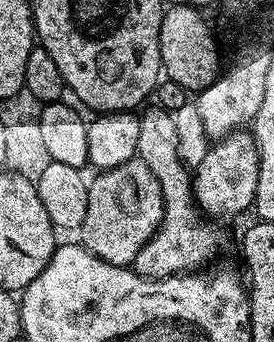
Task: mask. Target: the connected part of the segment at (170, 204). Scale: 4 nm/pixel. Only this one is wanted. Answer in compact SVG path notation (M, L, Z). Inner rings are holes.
M152 106L147 113L139 116L141 134L137 136L138 159L153 170L159 185L163 187L163 220L159 229L145 242L137 254L133 270L138 276L152 276L159 280L163 276L178 276L202 269L219 252L219 232L214 223L203 222L199 228L200 213L195 203L193 176L177 154L177 126L173 126L171 113L166 109ZM199 232L199 252L195 252L195 235Z

